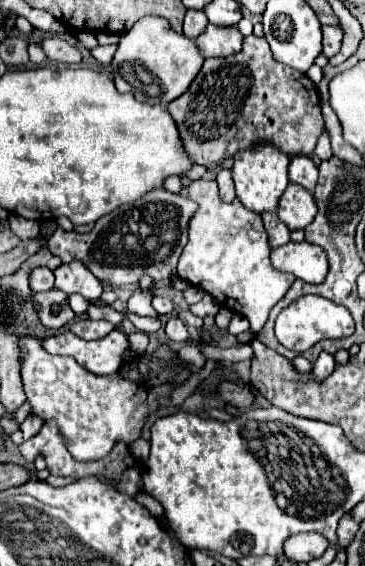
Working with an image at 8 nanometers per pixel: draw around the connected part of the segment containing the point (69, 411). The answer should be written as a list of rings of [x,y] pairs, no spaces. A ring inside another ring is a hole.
[[[26,335],[22,339],[22,383],[32,413],[46,421],[56,419],[66,437],[68,451],[78,461],[92,461],[108,455],[116,441],[136,441],[148,415],[158,409],[158,395],[168,395],[188,375],[190,371],[178,375],[162,371],[154,375],[146,367],[146,355],[140,355],[138,361],[126,363],[118,373],[100,377],[80,367],[72,357],[46,353],[34,337]]]

